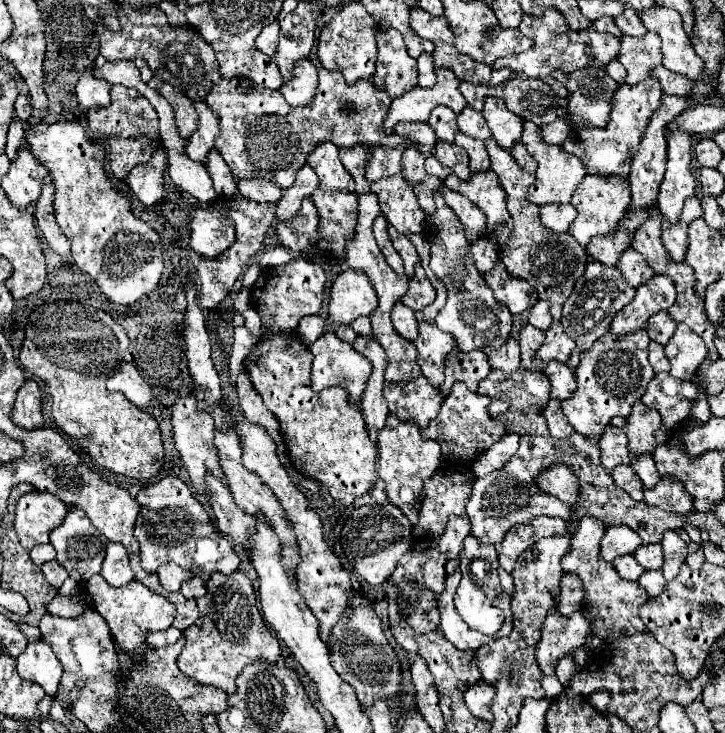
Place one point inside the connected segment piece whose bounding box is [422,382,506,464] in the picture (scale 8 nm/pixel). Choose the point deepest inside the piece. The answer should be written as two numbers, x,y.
464,429

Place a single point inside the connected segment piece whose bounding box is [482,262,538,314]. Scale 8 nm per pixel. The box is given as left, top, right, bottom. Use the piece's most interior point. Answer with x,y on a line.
517,295

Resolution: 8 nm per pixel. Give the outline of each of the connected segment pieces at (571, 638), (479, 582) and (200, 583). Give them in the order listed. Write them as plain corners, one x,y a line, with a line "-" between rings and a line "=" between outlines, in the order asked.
554,608
548,612
542,640
536,648
536,660
540,670
550,676
556,672
556,664
564,654
574,652
580,648
590,634
590,624
584,616
584,610
574,612
570,618
560,616
560,612
=
468,536
464,540
464,550
460,552
460,570
462,570
462,582
456,590
454,604
462,620
478,632
484,632
488,636
496,634
504,622
504,612
492,606
492,600
502,592
500,578
498,578
498,554
496,546
492,544
480,544
476,538
=
166,476
160,482
142,488
136,500
142,510
136,520
134,538
140,544
142,568
148,574
158,572
160,564
176,562
192,574
192,578
180,584
180,594
184,594
186,598
198,598
206,594
206,582
212,572
232,574
238,570
240,558
234,552
232,544
218,532
208,510
194,498
190,486
180,478

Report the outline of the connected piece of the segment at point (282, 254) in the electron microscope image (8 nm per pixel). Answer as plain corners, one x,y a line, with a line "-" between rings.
274,248
274,250
266,252
266,254
262,254
262,258
260,258
260,264
282,266
282,264
284,264
284,262
288,262
290,258
292,258
292,254
290,254
288,250
284,250
284,248

